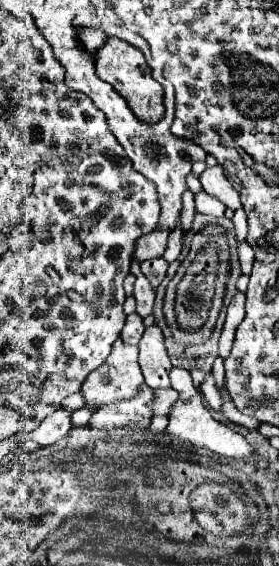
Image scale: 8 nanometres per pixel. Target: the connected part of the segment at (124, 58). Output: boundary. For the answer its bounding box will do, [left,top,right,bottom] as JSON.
[95,37,163,123]

